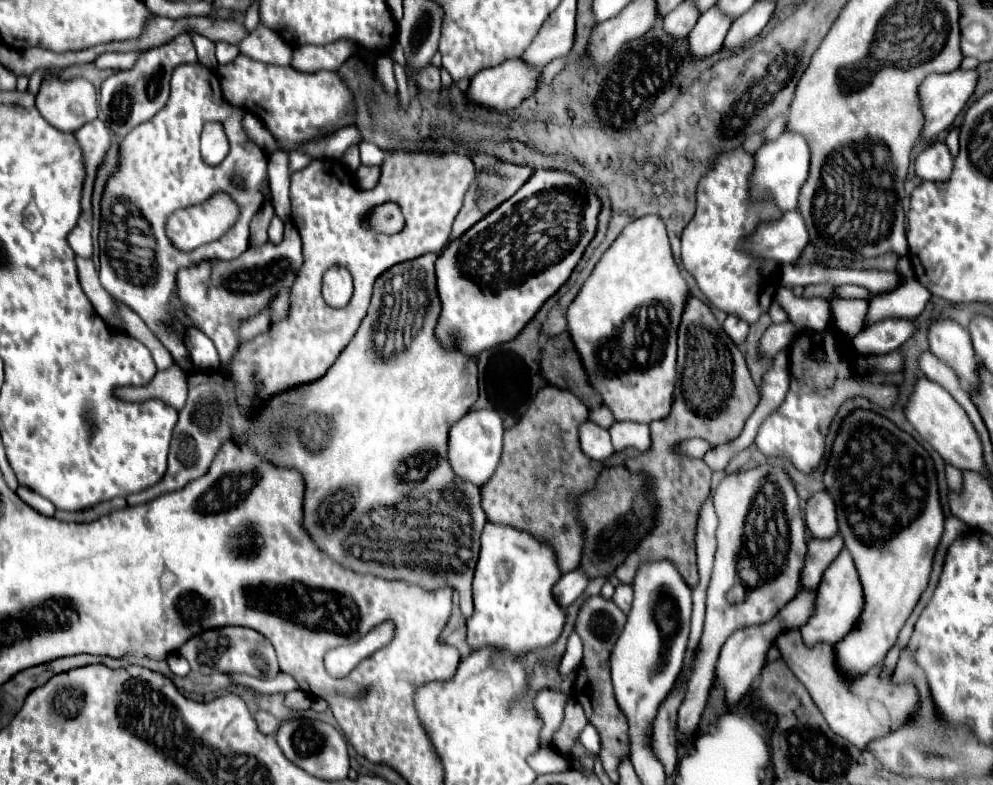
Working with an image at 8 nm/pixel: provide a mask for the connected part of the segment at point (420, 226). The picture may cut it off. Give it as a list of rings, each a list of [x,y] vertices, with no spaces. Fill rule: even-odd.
[[[393,152],[387,154],[381,166],[381,180],[375,188],[363,190],[357,188],[349,178],[345,176],[345,166],[339,160],[311,160],[309,166],[293,174],[293,184],[291,184],[291,216],[295,220],[295,226],[301,234],[303,240],[303,256],[305,264],[299,270],[299,276],[291,288],[291,310],[289,318],[273,324],[265,334],[257,336],[255,340],[241,344],[237,354],[229,364],[223,364],[221,370],[227,372],[229,376],[235,378],[237,382],[237,392],[241,404],[255,404],[255,398],[259,396],[263,402],[267,396],[273,396],[275,392],[281,392],[285,388],[293,388],[305,382],[313,382],[321,378],[329,366],[335,362],[339,352],[349,344],[353,334],[357,332],[363,316],[367,314],[369,298],[371,298],[371,288],[379,272],[385,272],[397,262],[405,262],[409,258],[417,258],[427,252],[439,252],[451,234],[451,226],[455,216],[459,214],[459,208],[463,206],[463,196],[467,188],[471,186],[471,180],[475,180],[475,166],[469,156],[461,154],[407,154],[407,152]],[[385,202],[395,202],[403,216],[405,216],[405,226],[397,234],[379,234],[369,226],[369,216],[371,210],[385,204]],[[331,266],[345,266],[353,276],[354,291],[349,304],[345,308],[331,308],[325,304],[323,294],[321,294],[321,278],[325,268]]]

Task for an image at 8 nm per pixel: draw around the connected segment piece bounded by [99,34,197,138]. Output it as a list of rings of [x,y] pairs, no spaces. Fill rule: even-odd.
[[[181,34],[163,46],[157,46],[157,48],[143,52],[131,70],[113,72],[101,84],[101,92],[99,92],[99,96],[101,96],[99,110],[105,118],[105,122],[109,122],[111,130],[119,138],[123,138],[137,124],[147,122],[151,116],[155,116],[165,106],[165,102],[169,98],[169,80],[171,80],[173,68],[179,64],[193,64],[193,62],[197,62],[195,46],[187,34]]]

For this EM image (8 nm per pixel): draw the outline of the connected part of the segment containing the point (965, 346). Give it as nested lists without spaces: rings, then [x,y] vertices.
[[[951,318],[935,320],[929,326],[931,352],[945,360],[961,378],[965,390],[977,386],[977,360],[969,332]]]

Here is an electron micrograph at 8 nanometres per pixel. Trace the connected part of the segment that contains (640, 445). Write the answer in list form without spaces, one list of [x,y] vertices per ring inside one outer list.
[[[615,422],[611,428],[609,428],[609,434],[611,434],[611,442],[613,442],[613,448],[615,452],[627,448],[627,446],[633,446],[637,450],[647,450],[651,446],[651,432],[649,432],[649,426],[647,424],[635,424],[635,422]]]

